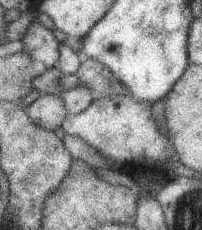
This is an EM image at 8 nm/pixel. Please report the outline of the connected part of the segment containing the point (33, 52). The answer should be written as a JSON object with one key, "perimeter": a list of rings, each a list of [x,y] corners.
{"perimeter":[[[38,20],[33,23],[31,29],[28,29],[25,40],[22,41],[25,51],[33,60],[42,62],[47,69],[56,67],[61,59],[62,43],[55,37],[52,29],[47,29],[41,25]]]}

